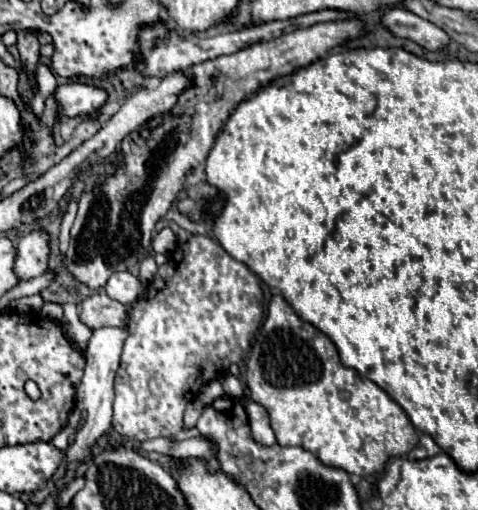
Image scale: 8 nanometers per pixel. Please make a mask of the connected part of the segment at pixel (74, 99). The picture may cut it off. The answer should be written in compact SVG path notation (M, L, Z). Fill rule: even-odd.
M69 82L57 86L55 100L61 108L61 114L75 118L79 114L93 114L107 100L107 94L105 90L89 84Z

